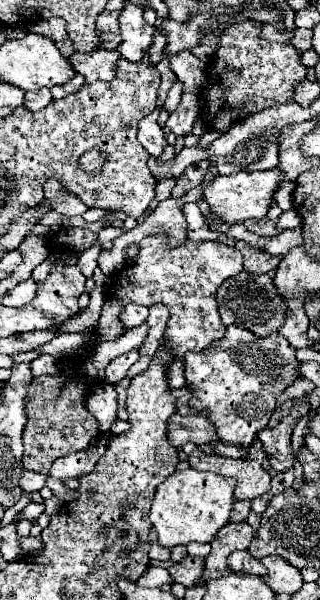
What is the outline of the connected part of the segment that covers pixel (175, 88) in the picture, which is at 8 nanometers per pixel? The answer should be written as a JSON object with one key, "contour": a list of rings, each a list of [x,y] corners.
{"contour":[[[177,81],[169,90],[167,99],[164,104],[164,107],[168,110],[169,113],[174,111],[174,109],[176,109],[176,107],[179,105],[182,93],[182,83]]]}

